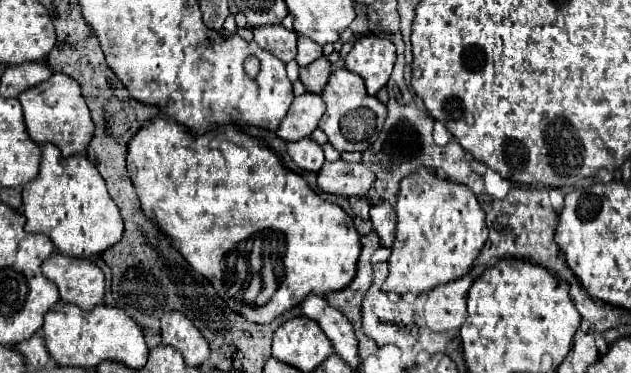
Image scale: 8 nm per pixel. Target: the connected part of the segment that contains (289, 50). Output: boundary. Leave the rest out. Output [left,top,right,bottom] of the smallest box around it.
[254,25,296,63]

